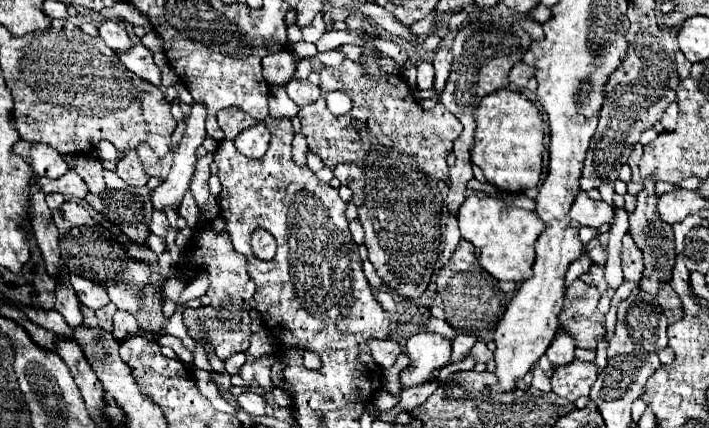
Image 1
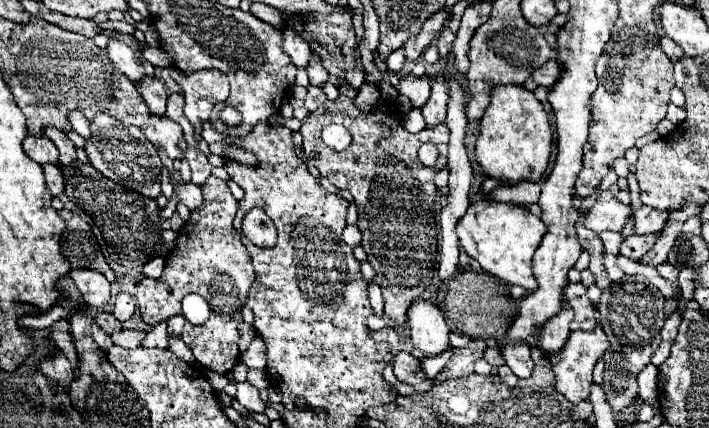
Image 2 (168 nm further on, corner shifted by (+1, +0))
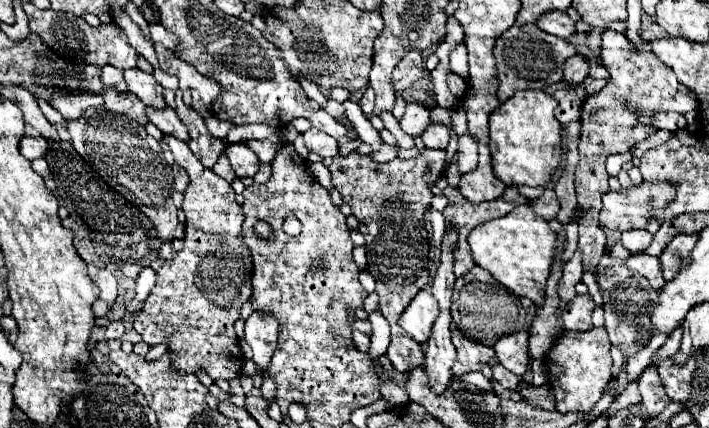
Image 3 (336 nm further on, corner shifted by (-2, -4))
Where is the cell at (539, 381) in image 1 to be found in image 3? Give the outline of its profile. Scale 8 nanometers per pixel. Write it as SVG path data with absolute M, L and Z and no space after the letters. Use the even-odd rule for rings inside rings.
M515 332L511 336L503 336L493 346L499 362L507 370L517 374L519 378L529 372L529 364L531 364L531 358L529 358L529 352L527 352L527 340L529 340L527 332Z

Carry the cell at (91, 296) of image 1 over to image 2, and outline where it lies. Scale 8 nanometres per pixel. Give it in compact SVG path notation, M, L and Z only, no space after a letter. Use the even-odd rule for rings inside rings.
M88 268L72 270L70 278L74 280L76 288L80 290L88 306L102 308L110 300L110 282L98 270L88 270Z

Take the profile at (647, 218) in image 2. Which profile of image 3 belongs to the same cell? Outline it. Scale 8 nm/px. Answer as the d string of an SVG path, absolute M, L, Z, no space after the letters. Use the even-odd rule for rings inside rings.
M627 230L627 232L623 232L621 240L623 240L623 246L631 254L637 254L637 252L643 252L651 244L653 234L649 230Z

